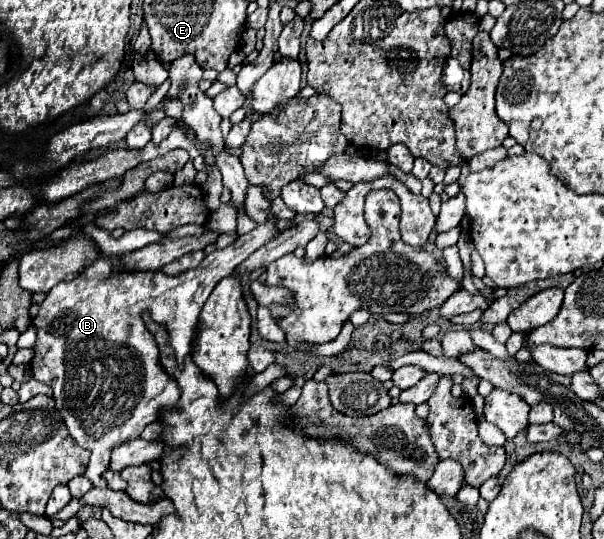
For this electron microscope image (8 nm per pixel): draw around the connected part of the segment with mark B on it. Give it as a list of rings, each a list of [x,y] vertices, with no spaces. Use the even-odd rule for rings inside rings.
[[[267,220],[259,224],[249,234],[239,236],[231,246],[223,250],[215,250],[203,258],[203,262],[187,270],[179,276],[167,276],[165,272],[111,272],[111,258],[97,258],[81,276],[77,276],[71,282],[57,284],[47,294],[45,302],[41,304],[39,314],[33,318],[33,324],[37,326],[37,342],[35,342],[35,358],[31,362],[33,378],[47,382],[53,386],[53,398],[57,402],[57,410],[61,412],[71,438],[81,446],[91,450],[91,458],[85,470],[85,476],[91,480],[93,486],[107,488],[107,482],[103,480],[103,472],[109,464],[109,454],[115,446],[125,444],[127,440],[139,438],[139,434],[145,430],[145,426],[157,422],[165,410],[171,410],[179,396],[181,388],[173,376],[161,368],[159,362],[159,348],[153,338],[153,334],[147,330],[143,322],[143,312],[149,310],[151,320],[157,324],[163,324],[169,334],[169,344],[175,350],[175,360],[179,368],[183,368],[183,362],[187,354],[191,352],[191,342],[197,332],[197,322],[203,304],[207,302],[209,294],[217,286],[217,282],[225,276],[231,276],[235,268],[249,258],[255,250],[259,250],[263,244],[279,236],[283,230],[277,226],[275,220]]]

